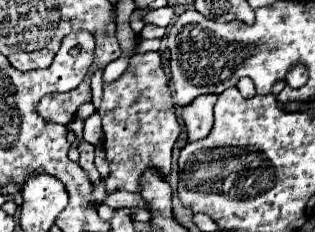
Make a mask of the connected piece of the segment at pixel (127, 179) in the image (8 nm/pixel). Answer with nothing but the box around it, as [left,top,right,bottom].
[99,53,181,193]

